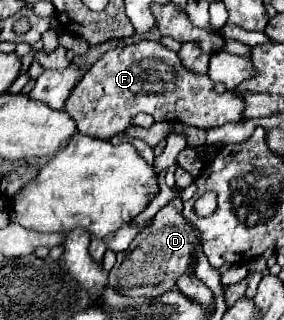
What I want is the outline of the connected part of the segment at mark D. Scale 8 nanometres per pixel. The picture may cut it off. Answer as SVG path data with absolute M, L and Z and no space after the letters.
M173 199L153 217L151 225L137 233L127 251L117 253L117 263L109 271L109 285L127 297L159 297L171 291L177 279L189 271L199 243L199 231L181 213L181 199Z

